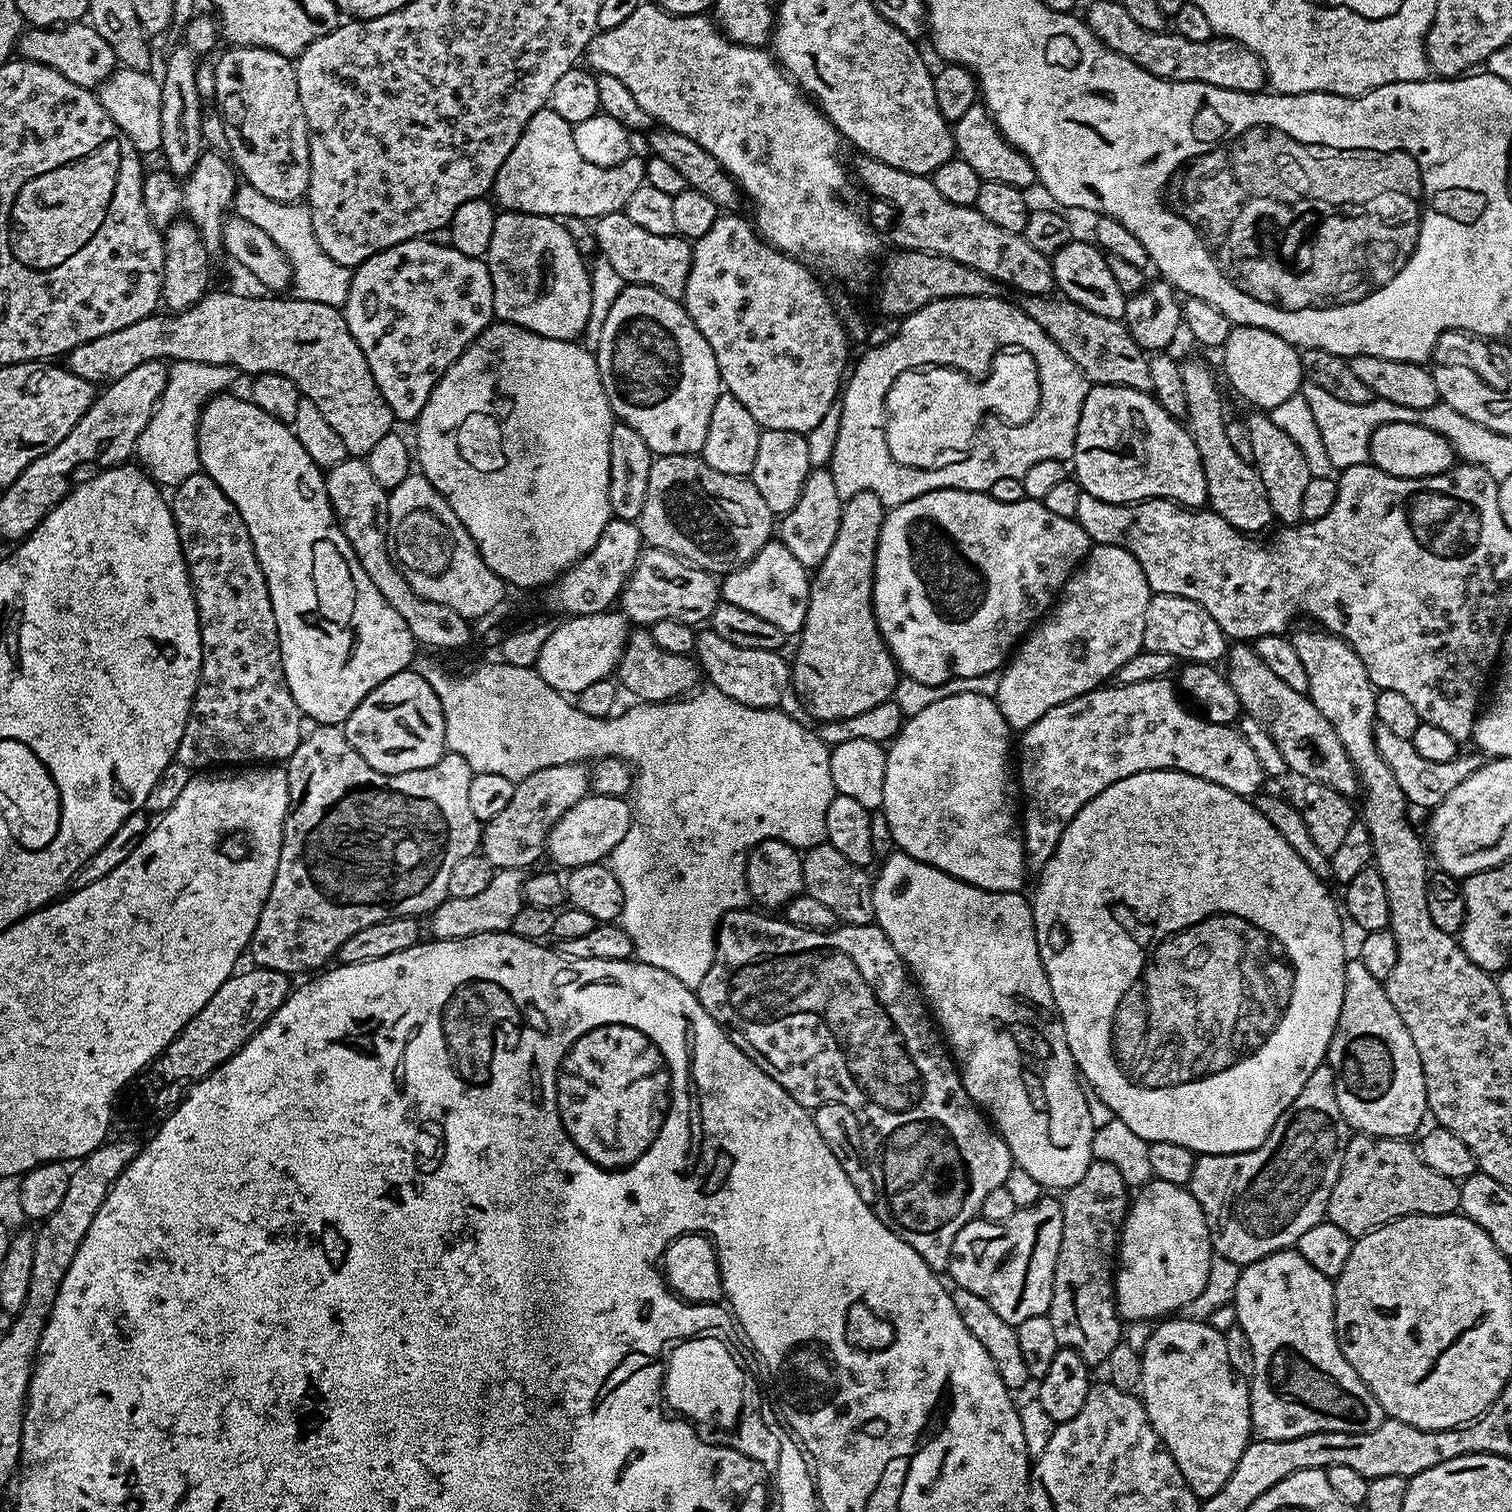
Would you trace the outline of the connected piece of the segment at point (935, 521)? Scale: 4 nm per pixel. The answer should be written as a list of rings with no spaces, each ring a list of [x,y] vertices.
[[[947,488],[930,490],[930,494],[922,494],[910,502],[902,502],[897,508],[887,509],[878,534],[872,605],[876,625],[890,654],[896,659],[897,669],[903,675],[905,672],[916,684],[944,684],[955,676],[960,680],[972,680],[975,676],[988,676],[992,671],[995,673],[1003,669],[1029,629],[1053,607],[1054,601],[1063,593],[1064,585],[1088,555],[1089,547],[1088,535],[1079,522],[1074,518],[1062,518],[1062,514],[1053,514],[1051,510],[1046,510],[1046,506],[1039,500],[1025,498],[1018,502],[998,502],[998,498],[986,492]]]

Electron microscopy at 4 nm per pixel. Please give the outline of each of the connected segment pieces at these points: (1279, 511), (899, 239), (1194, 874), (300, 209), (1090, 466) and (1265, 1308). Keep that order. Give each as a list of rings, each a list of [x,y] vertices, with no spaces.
[[[1260,410],[1251,414],[1253,416],[1248,416],[1246,421],[1250,428],[1251,445],[1254,448],[1252,463],[1260,471],[1260,477],[1268,491],[1272,515],[1281,525],[1295,526],[1304,520],[1302,497],[1313,477],[1306,464],[1306,457],[1299,449],[1298,443],[1294,442],[1294,438],[1290,438],[1286,430],[1274,424],[1271,415]]]
[[[857,155],[856,176],[876,201],[866,211],[871,227],[883,234],[897,249],[905,252],[929,252],[954,258],[974,270],[982,270],[991,280],[1009,284],[1024,296],[1042,296],[1054,288],[1052,261],[1024,240],[1023,235],[1002,230],[982,218],[974,206],[958,206],[942,198],[927,176],[910,174],[872,156]]]
[[[1169,768],[1150,770],[1142,774],[1130,774],[1130,778],[1115,780],[1110,786],[1106,786],[1106,790],[1102,790],[1102,794],[1098,794],[1090,802],[1086,802],[1086,806],[1082,806],[1082,810],[1078,810],[1078,814],[1074,814],[1070,826],[1066,826],[1066,830],[1062,834],[1062,842],[1058,842],[1058,850],[1054,850],[1050,862],[1046,862],[1046,866],[1039,872],[1037,880],[1040,881],[1036,884],[1036,897],[1031,897],[1030,903],[1036,927],[1038,954],[1042,958],[1042,966],[1046,970],[1050,990],[1054,994],[1056,1013],[1060,1015],[1060,1021],[1064,1027],[1064,1037],[1070,1046],[1070,1054],[1073,1062],[1076,1063],[1078,1072],[1086,1076],[1090,1086],[1112,1111],[1113,1117],[1126,1122],[1126,1126],[1130,1126],[1130,1130],[1134,1130],[1134,1134],[1138,1134],[1138,1138],[1149,1142],[1178,1142],[1178,1146],[1186,1146],[1191,1152],[1197,1154],[1234,1154],[1262,1146],[1262,1142],[1270,1134],[1274,1122],[1278,1122],[1282,1110],[1286,1110],[1286,1106],[1290,1106],[1290,1102],[1294,1102],[1294,1098],[1298,1098],[1298,1090],[1302,1090],[1302,1086],[1306,1086],[1306,1078],[1310,1078],[1310,1074],[1314,1074],[1314,1070],[1318,1070],[1318,1066],[1325,1063],[1328,1044],[1332,1041],[1332,1035],[1338,1022],[1338,1014],[1342,1010],[1344,965],[1346,963],[1344,928],[1340,925],[1341,909],[1338,907],[1337,901],[1335,904],[1331,894],[1328,893],[1329,885],[1325,881],[1319,880],[1314,874],[1314,870],[1310,870],[1310,866],[1306,866],[1306,862],[1302,862],[1302,858],[1298,858],[1298,854],[1294,854],[1294,850],[1290,850],[1290,842],[1286,842],[1286,838],[1282,838],[1282,834],[1278,834],[1278,830],[1274,830],[1274,826],[1270,826],[1270,822],[1266,822],[1266,818],[1256,809],[1256,805],[1251,799],[1234,794],[1214,782],[1206,782],[1197,776],[1191,776],[1185,772],[1171,772]]]
[[[244,182],[237,187],[231,207],[235,215],[246,218],[246,222],[254,222],[254,226],[259,226],[261,230],[266,230],[266,234],[270,234],[270,242],[274,242],[274,246],[278,246],[278,250],[286,254],[292,267],[290,288],[295,299],[322,302],[326,306],[343,309],[350,294],[353,269],[334,262],[334,258],[330,258],[330,254],[326,254],[322,246],[318,246],[318,238],[314,238],[314,222],[310,218],[307,203],[278,202],[274,198],[266,198],[266,194],[254,190],[254,186]]]
[[[1109,384],[1089,387],[1086,402],[1082,402],[1082,418],[1078,418],[1078,434],[1070,464],[1081,489],[1102,502],[1134,504],[1137,500],[1173,500],[1193,510],[1203,509],[1208,504],[1206,474],[1194,438],[1187,427],[1177,417],[1166,414],[1156,397],[1148,392]]]
[[[1298,1251],[1275,1252],[1266,1258],[1258,1258],[1258,1262],[1241,1267],[1234,1303],[1236,1306],[1236,1323],[1239,1330],[1244,1331],[1244,1336],[1248,1339],[1248,1348],[1252,1351],[1252,1376],[1250,1375],[1248,1397],[1252,1407],[1252,1426],[1259,1439],[1289,1440],[1290,1438],[1302,1438],[1306,1434],[1318,1434],[1319,1432],[1366,1434],[1378,1430],[1380,1423],[1386,1419],[1382,1406],[1378,1402],[1378,1398],[1374,1398],[1374,1394],[1370,1394],[1366,1382],[1362,1382],[1362,1378],[1358,1378],[1354,1366],[1350,1366],[1350,1362],[1346,1362],[1336,1337],[1336,1285],[1333,1277],[1322,1274],[1319,1270],[1314,1270],[1314,1266],[1310,1266],[1310,1262],[1306,1262],[1306,1258],[1302,1258],[1302,1254]]]

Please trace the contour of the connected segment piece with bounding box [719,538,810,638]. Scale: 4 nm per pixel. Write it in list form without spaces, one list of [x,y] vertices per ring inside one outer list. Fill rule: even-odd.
[[[773,538],[766,546],[762,546],[762,550],[758,550],[758,554],[748,564],[737,568],[735,572],[727,573],[719,581],[719,586],[723,603],[738,606],[741,610],[750,610],[750,614],[758,614],[758,618],[766,618],[766,622],[778,626],[778,630],[782,630],[785,637],[792,638],[803,630],[806,622],[806,606],[810,598],[809,583],[809,569],[804,568],[802,562],[798,562],[798,558],[794,558],[794,554],[790,554],[790,550],[779,539]]]

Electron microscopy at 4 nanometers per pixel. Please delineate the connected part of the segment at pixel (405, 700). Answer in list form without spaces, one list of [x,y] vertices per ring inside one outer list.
[[[401,670],[370,690],[370,694],[366,694],[366,698],[362,698],[362,702],[358,702],[356,709],[348,715],[342,727],[350,746],[354,746],[354,750],[358,750],[358,754],[362,754],[362,758],[366,758],[366,762],[370,762],[370,766],[382,774],[402,774],[406,770],[434,766],[434,762],[443,758],[446,751],[442,702],[438,694],[434,694],[430,682],[426,682],[426,678],[416,670]]]

